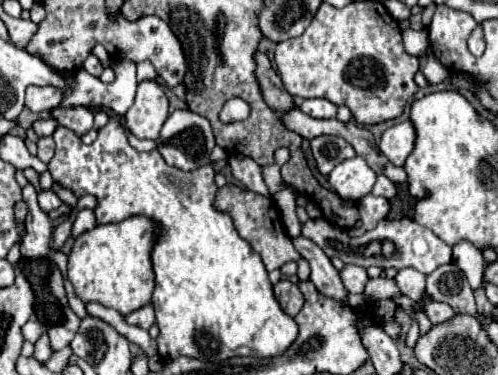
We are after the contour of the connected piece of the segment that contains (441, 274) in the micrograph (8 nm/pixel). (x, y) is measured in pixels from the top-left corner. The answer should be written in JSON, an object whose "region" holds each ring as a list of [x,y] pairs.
{"region":[[[447,263],[441,269],[427,275],[427,291],[433,301],[441,301],[457,309],[457,313],[477,315],[473,291],[465,279],[465,273],[457,269],[457,265]]]}

